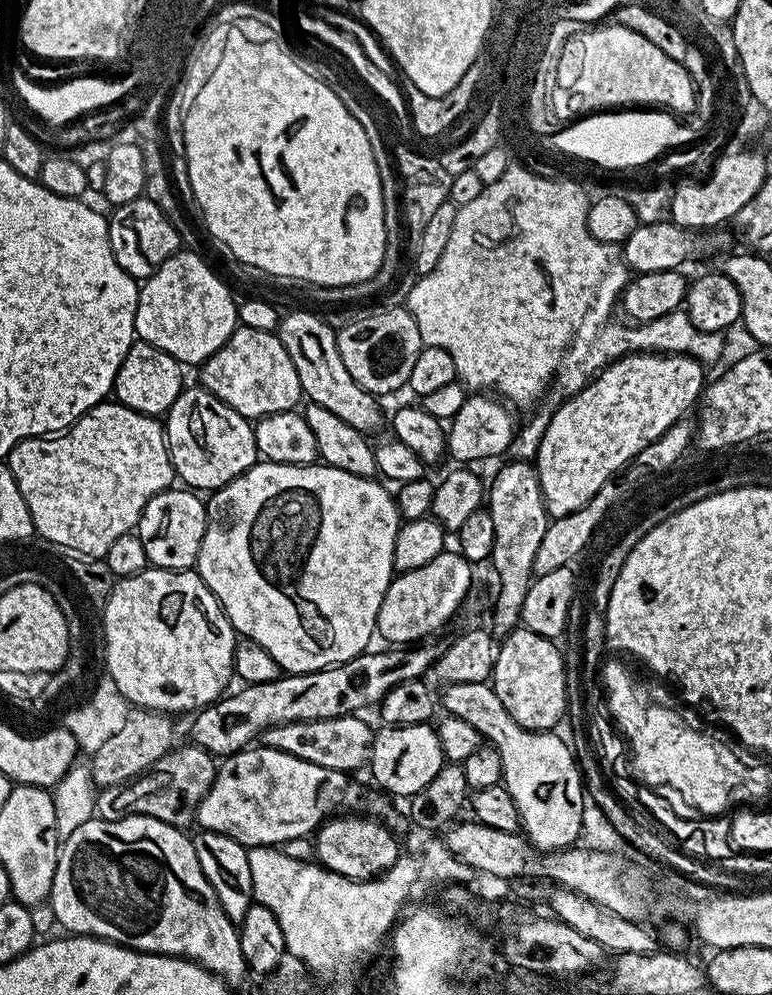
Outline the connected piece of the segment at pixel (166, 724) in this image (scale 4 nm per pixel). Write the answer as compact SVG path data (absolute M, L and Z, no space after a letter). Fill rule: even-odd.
M133 707L127 713L119 730L102 743L96 753L90 756L91 780L100 790L112 790L125 782L131 782L144 775L149 768L171 752L176 740L176 724L166 712L152 712L149 708ZM176 740L176 741L175 741Z

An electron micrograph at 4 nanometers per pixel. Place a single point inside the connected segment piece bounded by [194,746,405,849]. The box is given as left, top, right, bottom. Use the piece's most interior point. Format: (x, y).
(261, 797)

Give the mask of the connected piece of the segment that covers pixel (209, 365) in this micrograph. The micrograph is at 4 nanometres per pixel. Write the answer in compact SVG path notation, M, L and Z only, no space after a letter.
M238 326L228 341L199 365L198 372L199 383L206 391L253 422L270 414L291 412L302 400L298 370L294 370L294 362L290 362L279 335L267 328Z

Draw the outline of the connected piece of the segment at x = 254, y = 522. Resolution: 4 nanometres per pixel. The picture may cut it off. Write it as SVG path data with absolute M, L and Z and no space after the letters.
M258 462L250 470L233 478L225 488L215 489L212 497L207 497L208 525L202 538L202 550L196 559L195 571L204 580L205 586L216 595L216 600L228 615L228 620L241 637L258 642L274 662L278 662L281 670L288 674L298 672L317 672L323 668L331 668L334 664L345 664L353 660L369 647L376 632L378 610L382 606L382 598L394 579L394 540L398 538L398 530L402 517L396 497L376 478L362 478L354 474L346 474L346 470L332 468L329 464L274 464Z

